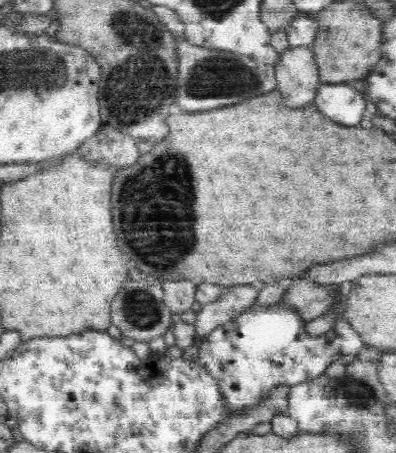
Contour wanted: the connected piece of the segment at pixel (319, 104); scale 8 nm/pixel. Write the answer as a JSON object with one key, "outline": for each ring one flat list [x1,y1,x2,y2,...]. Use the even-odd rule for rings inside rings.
{"outline":[[321,84,317,89,317,95,312,104,318,111,321,111,325,117,331,117,331,121,339,121,341,125,357,125,363,119,363,113,366,111,366,95,351,85,345,84]]}

